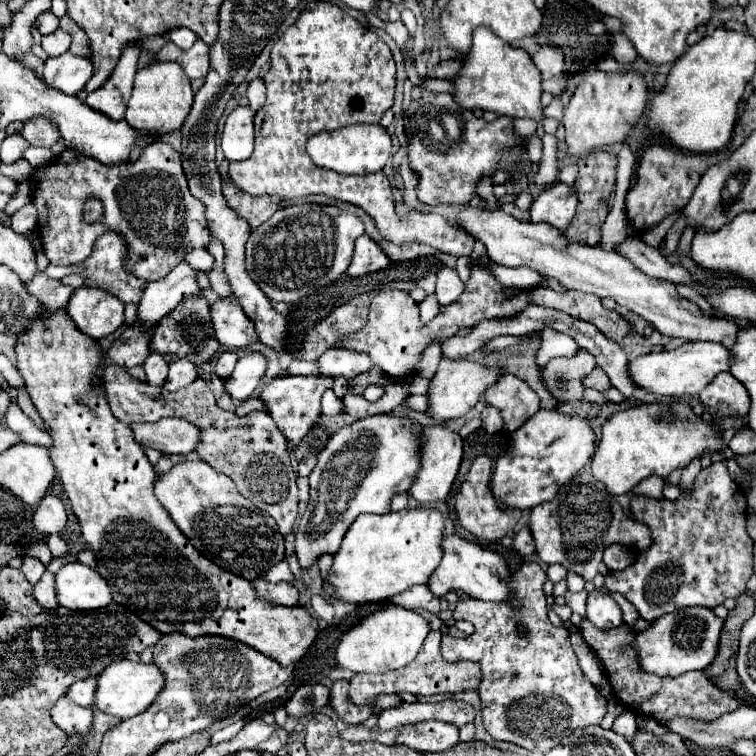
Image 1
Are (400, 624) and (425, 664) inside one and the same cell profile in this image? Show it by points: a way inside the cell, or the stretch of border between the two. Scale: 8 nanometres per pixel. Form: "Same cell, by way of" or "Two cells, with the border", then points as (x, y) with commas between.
Two cells, with the border (355, 673), (387, 673), (404, 668), (413, 660), (416, 660), (419, 652), (423, 649), (427, 636), (432, 632)

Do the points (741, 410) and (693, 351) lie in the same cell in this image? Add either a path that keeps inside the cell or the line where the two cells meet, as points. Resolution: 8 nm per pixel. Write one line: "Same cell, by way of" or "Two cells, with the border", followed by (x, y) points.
Two cells, with the border (696, 397), (715, 379), (715, 376), (718, 376), (720, 373), (723, 372), (730, 372)

